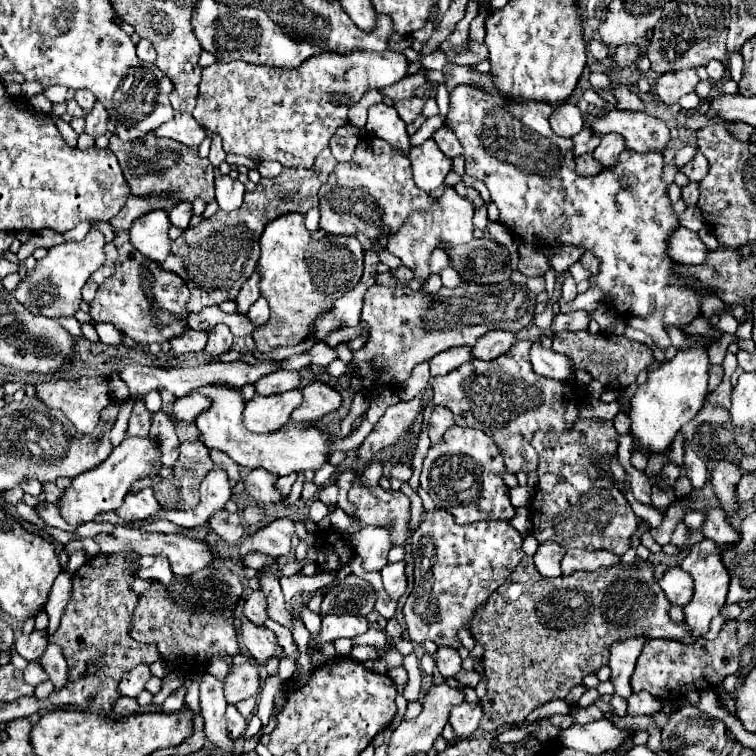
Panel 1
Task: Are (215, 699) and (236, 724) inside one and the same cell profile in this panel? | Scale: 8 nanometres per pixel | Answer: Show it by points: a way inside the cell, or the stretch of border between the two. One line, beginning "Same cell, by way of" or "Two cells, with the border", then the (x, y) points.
Two cells, with the border (230, 707), (226, 709), (224, 715), (226, 720), (225, 729), (226, 731), (228, 731), (228, 735), (234, 741)

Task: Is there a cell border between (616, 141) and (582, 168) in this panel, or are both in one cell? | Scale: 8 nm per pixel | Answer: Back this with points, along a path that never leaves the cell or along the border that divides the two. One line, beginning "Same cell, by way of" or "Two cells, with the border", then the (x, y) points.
Two cells, with the border (593, 153), (599, 159), (599, 162), (601, 162), (601, 164), (604, 164), (604, 167)

